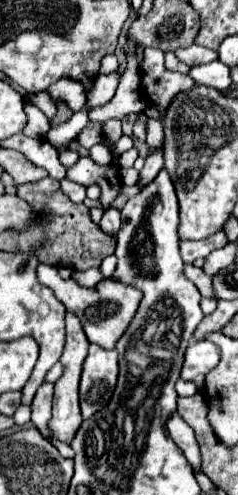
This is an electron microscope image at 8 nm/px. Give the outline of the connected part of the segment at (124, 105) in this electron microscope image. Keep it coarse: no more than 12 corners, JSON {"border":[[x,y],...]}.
{"border":[[126,48],[128,66],[116,94],[89,111],[92,122],[122,120],[146,108],[134,48]]}

